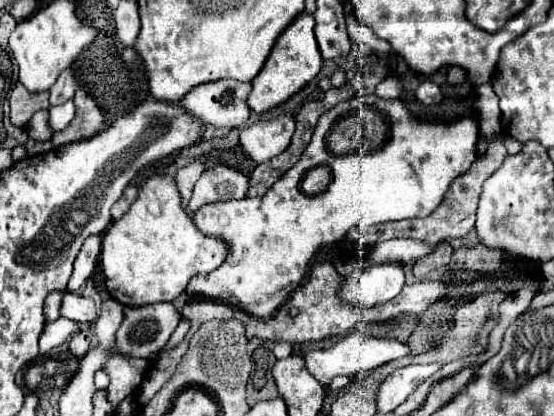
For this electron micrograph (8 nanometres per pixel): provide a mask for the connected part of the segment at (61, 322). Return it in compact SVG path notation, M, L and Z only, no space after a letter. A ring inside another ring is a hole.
M59 317L57 321L47 323L45 329L43 329L43 333L41 333L41 341L39 341L41 355L45 355L45 353L49 353L51 349L63 345L71 333L77 333L77 331L75 331L75 325L77 325L77 323L65 319L65 317Z

